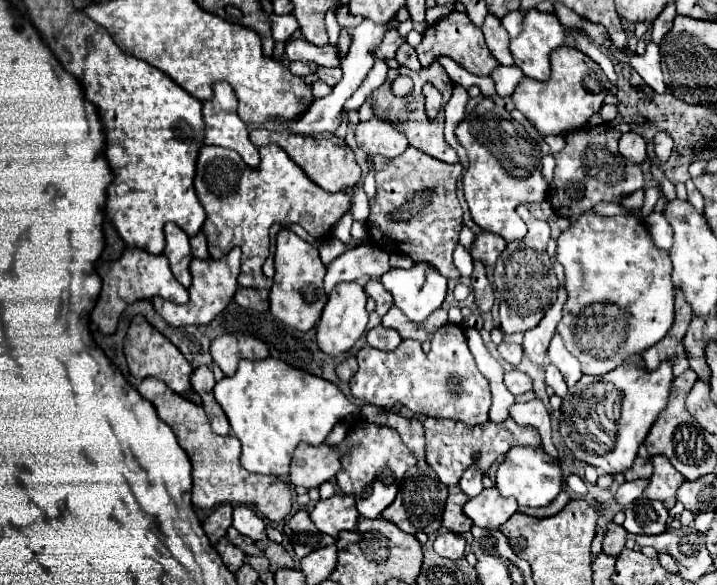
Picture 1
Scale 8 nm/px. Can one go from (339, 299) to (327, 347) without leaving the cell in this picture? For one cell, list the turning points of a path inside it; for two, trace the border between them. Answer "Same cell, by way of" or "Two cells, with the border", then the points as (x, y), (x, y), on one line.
Same cell, by way of (324, 323)

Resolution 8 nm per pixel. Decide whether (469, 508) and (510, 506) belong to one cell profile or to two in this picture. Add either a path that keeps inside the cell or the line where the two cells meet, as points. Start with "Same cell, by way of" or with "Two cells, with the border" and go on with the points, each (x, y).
Same cell, by way of (476, 509)

